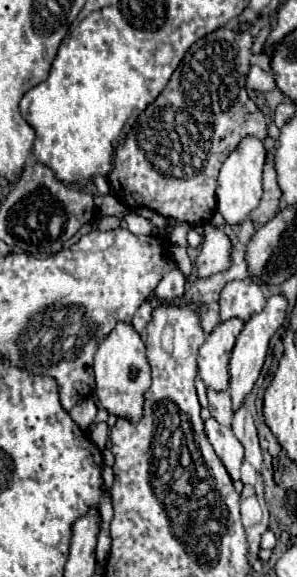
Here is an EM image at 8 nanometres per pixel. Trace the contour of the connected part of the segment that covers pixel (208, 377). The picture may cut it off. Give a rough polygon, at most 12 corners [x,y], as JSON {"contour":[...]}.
{"contour":[[221,322],[199,348],[207,388],[229,390],[229,352],[243,322]]}

